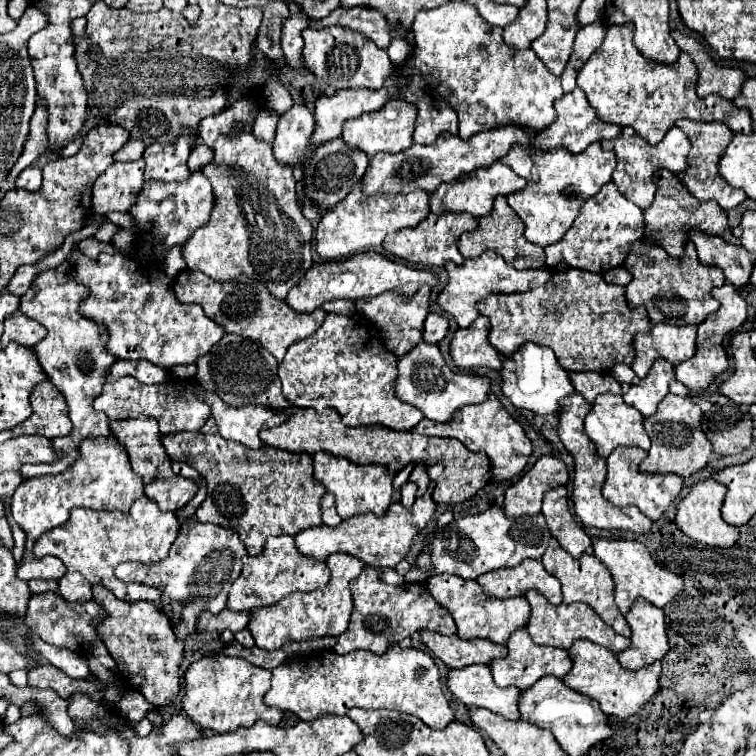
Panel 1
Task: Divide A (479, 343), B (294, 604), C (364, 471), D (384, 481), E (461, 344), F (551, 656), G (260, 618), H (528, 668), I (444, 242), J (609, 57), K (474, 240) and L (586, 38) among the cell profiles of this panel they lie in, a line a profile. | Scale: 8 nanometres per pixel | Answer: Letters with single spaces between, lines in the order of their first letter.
A E
B G
C D
F H
I
J
K
L

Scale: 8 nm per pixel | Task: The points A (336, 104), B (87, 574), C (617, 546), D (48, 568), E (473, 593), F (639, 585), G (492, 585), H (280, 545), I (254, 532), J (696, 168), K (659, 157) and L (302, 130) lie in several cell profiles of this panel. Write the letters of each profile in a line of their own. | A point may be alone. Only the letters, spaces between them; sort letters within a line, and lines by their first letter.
A
B
C F
D
E
G
H
I
J
K
L

